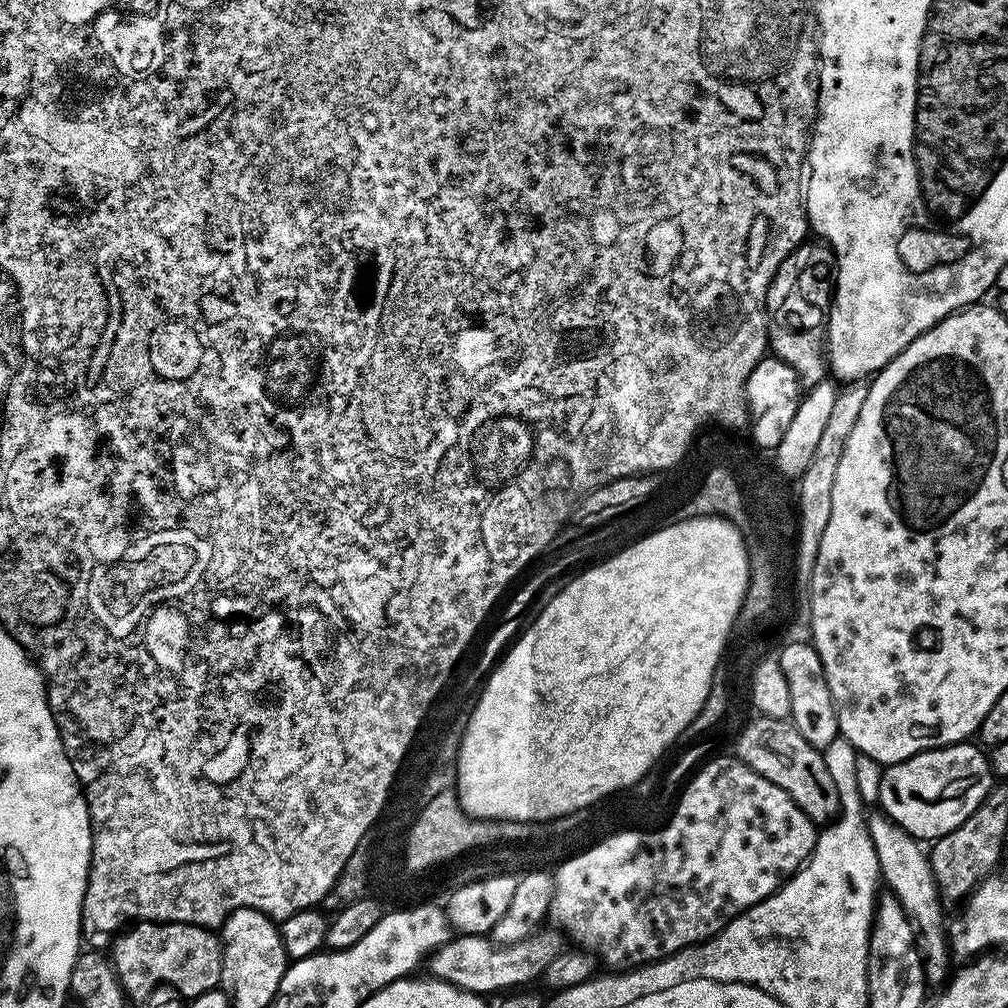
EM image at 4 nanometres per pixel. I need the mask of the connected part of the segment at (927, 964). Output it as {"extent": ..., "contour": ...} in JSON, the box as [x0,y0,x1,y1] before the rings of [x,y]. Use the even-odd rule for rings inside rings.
{"extent":[867,812,952,987],"contour":[[[874,812],[867,817],[868,833],[874,842],[875,854],[879,860],[880,874],[885,887],[899,900],[906,913],[910,930],[914,933],[915,946],[923,962],[925,983],[929,986],[943,987],[952,972],[952,955],[947,939],[946,916],[940,892],[937,890],[931,857],[922,850],[923,845],[913,839],[903,828],[881,812]]]}

